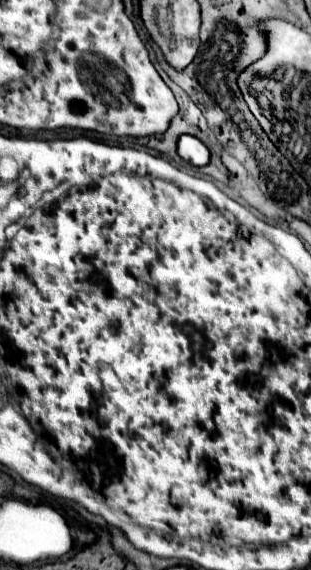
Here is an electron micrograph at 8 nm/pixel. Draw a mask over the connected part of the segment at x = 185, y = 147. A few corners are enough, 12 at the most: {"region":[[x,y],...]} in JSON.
{"region":[[181,135],[177,153],[191,165],[207,165],[209,149],[193,135]]}

